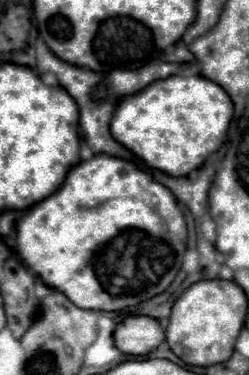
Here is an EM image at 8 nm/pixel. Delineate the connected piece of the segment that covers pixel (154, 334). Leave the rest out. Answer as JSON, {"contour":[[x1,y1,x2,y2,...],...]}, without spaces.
{"contour":[[128,317,114,331,116,347,134,357,144,357,164,341,164,329,152,317]]}

